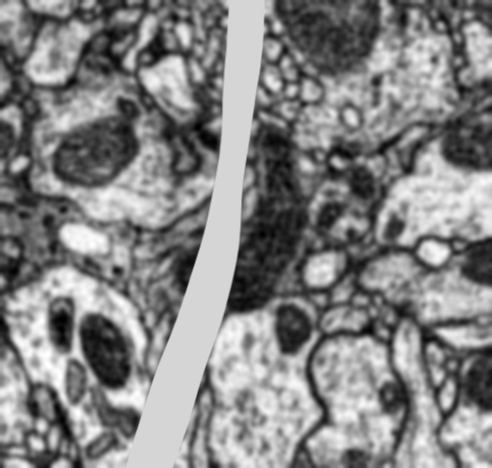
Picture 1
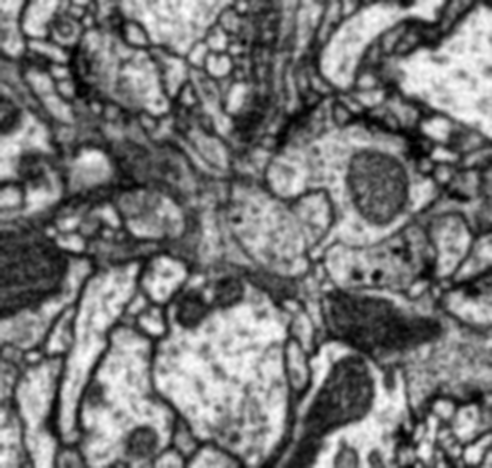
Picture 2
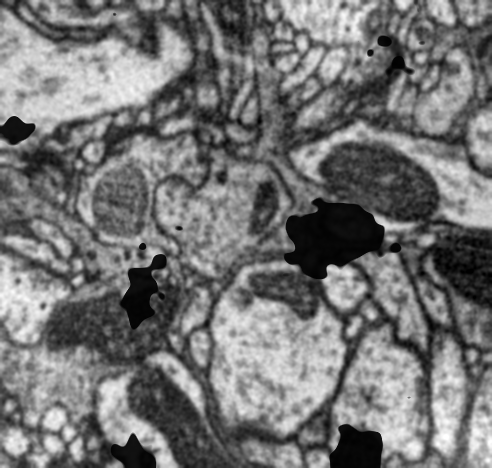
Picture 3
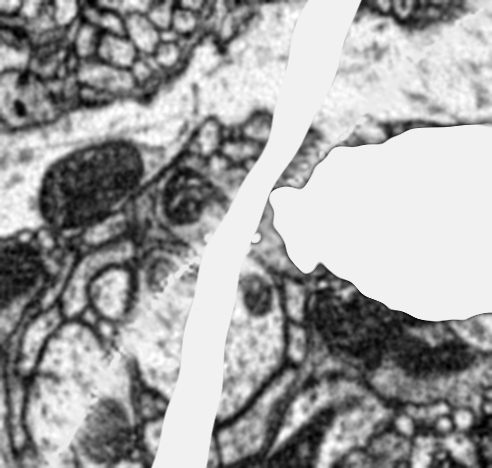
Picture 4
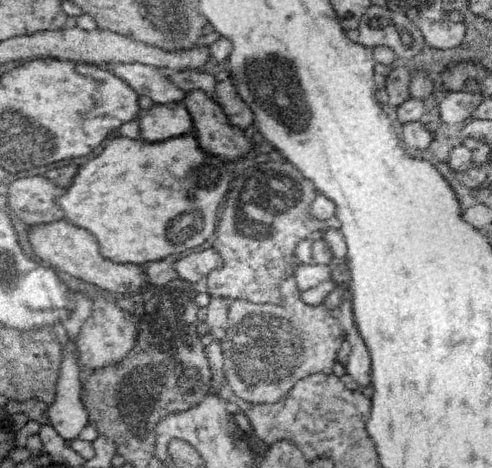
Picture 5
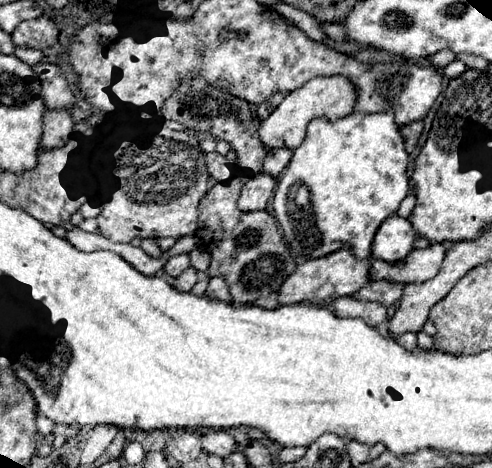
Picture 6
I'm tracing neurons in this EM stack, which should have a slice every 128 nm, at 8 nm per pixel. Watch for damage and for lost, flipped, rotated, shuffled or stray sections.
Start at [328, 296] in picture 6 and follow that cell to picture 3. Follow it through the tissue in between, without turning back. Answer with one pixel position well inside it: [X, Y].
[392, 287]

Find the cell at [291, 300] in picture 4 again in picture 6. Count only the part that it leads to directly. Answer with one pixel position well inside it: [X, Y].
[255, 194]

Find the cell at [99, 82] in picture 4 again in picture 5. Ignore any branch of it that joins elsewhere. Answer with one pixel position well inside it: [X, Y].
[397, 88]

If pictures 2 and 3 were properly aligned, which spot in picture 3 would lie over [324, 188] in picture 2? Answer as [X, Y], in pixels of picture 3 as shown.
[162, 184]

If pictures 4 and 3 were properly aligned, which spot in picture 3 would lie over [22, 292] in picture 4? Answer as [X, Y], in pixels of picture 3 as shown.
[456, 284]

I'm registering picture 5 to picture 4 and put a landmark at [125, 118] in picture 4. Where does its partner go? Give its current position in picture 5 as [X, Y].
[348, 119]

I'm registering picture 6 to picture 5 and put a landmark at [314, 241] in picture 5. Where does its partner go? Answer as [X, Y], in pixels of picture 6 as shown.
[192, 278]

